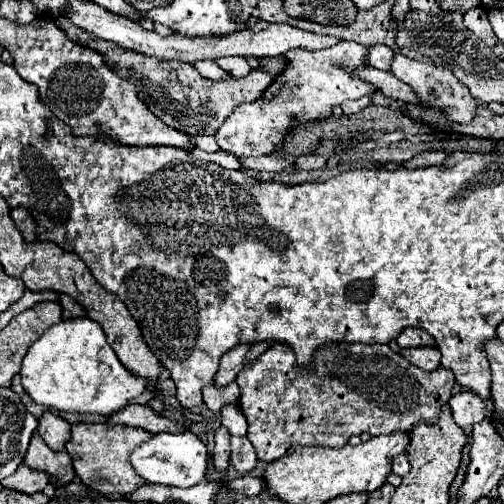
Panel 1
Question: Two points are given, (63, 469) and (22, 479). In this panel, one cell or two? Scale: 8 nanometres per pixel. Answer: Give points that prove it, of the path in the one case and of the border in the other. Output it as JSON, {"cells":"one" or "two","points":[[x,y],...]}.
{"cells":"two","points":[[23,463],[29,466],[29,468],[34,468],[35,470],[42,470],[43,472],[46,472],[46,475],[49,475],[52,480]]}

